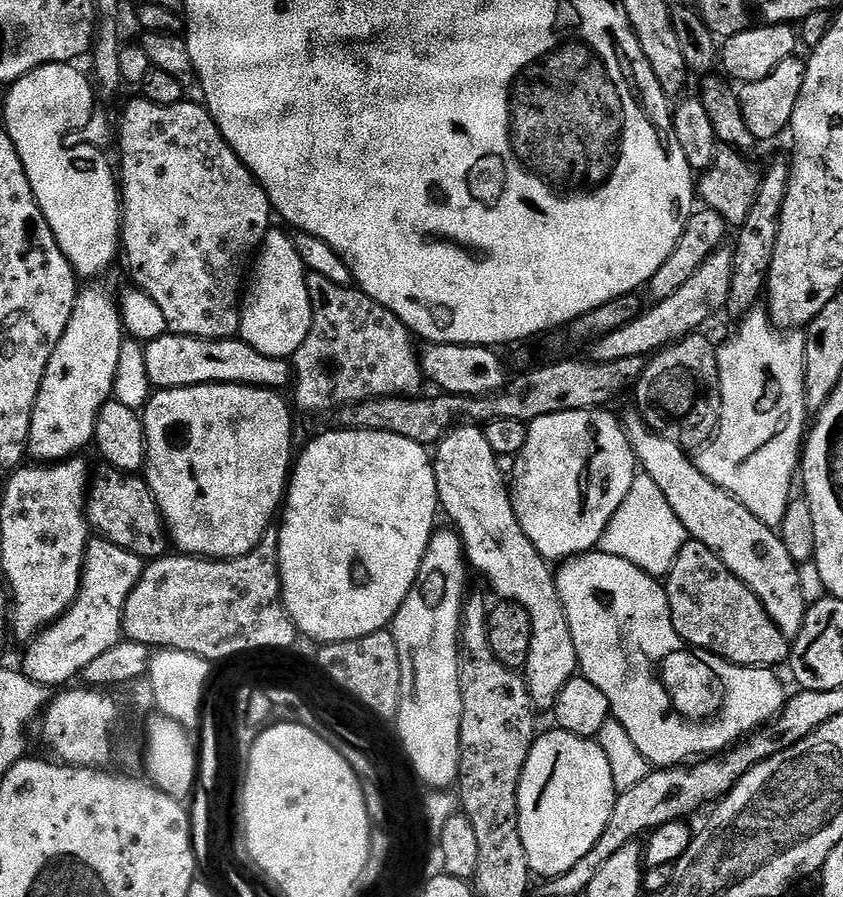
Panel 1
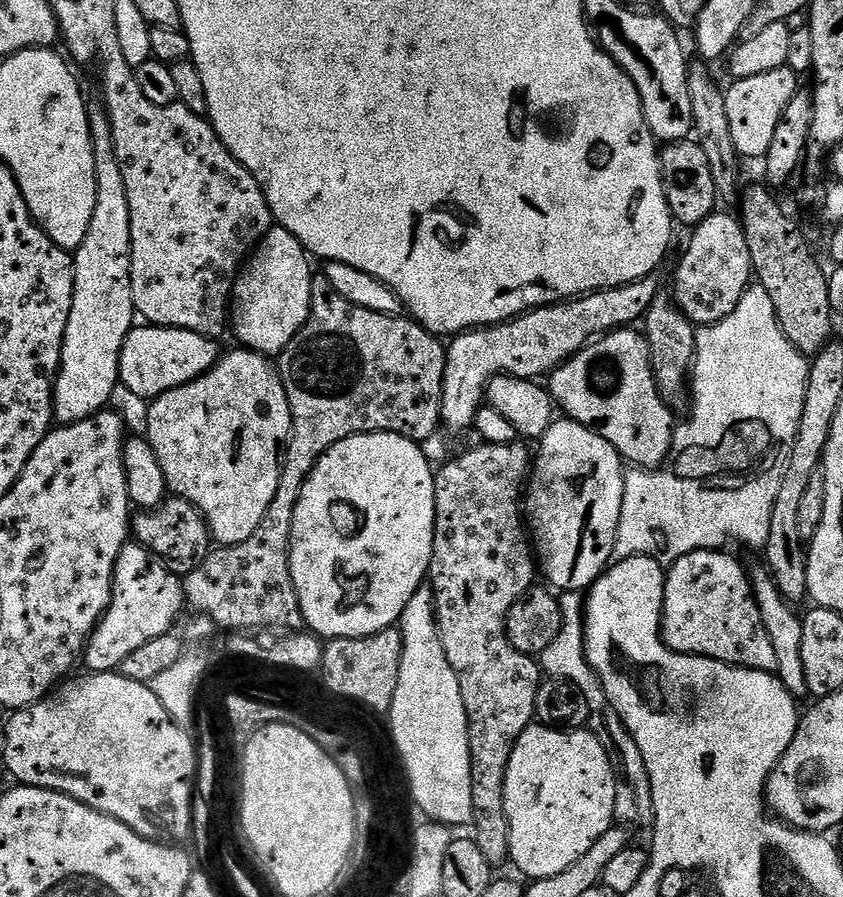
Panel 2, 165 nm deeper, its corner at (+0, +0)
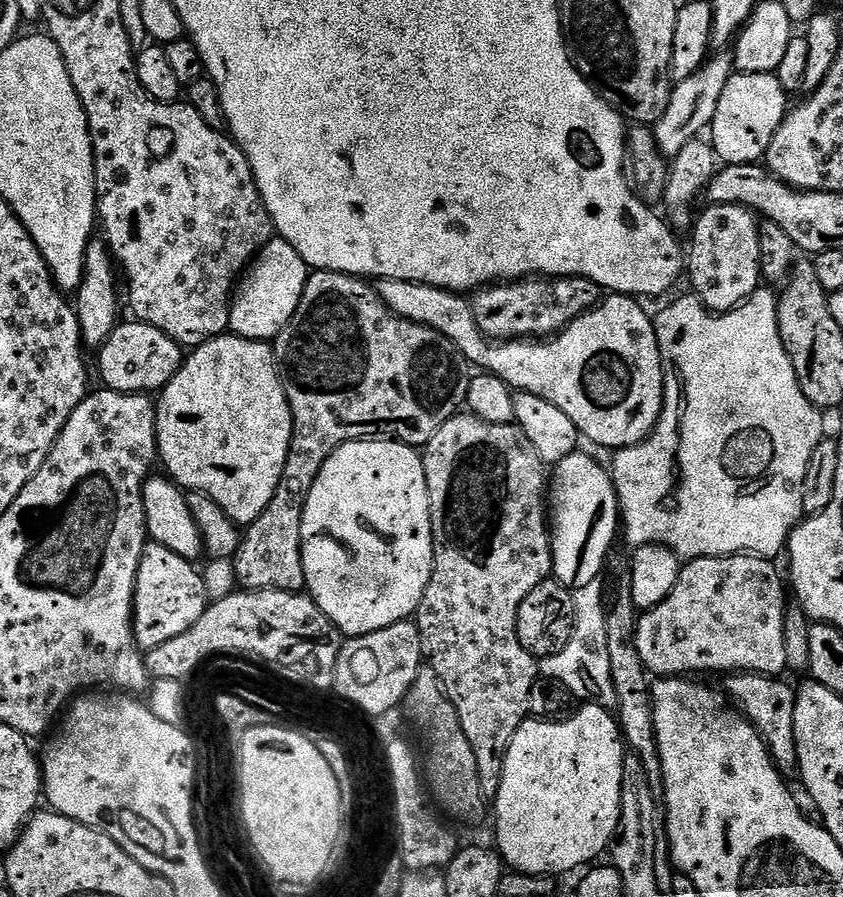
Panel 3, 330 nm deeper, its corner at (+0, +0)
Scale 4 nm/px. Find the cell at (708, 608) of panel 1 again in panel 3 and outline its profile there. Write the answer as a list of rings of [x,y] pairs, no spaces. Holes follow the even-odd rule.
[[[741,554],[739,556],[700,556],[696,560],[687,561],[681,567],[678,574],[678,582],[674,582],[674,590],[661,604],[655,608],[647,609],[637,619],[635,644],[637,652],[640,655],[641,662],[644,663],[647,671],[656,678],[680,678],[685,674],[696,674],[692,672],[724,672],[723,674],[743,674],[745,672],[754,672],[757,676],[783,677],[788,672],[788,663],[786,662],[786,637],[782,634],[784,625],[784,588],[786,592],[786,580],[780,577],[780,572],[776,569],[777,565],[771,560],[764,560],[760,556],[751,554]]]

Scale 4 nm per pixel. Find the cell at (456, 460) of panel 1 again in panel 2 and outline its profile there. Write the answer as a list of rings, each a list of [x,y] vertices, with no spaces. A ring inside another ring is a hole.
[[[656,274],[643,276],[641,280],[617,288],[602,288],[599,292],[589,292],[579,298],[562,300],[558,304],[531,308],[529,312],[501,324],[489,324],[487,328],[469,328],[467,332],[457,332],[446,348],[441,421],[452,432],[464,432],[467,428],[469,431],[475,425],[478,410],[485,403],[488,384],[495,376],[517,376],[523,380],[547,377],[593,340],[621,328],[639,325],[656,297],[661,295],[662,288],[658,277]]]

